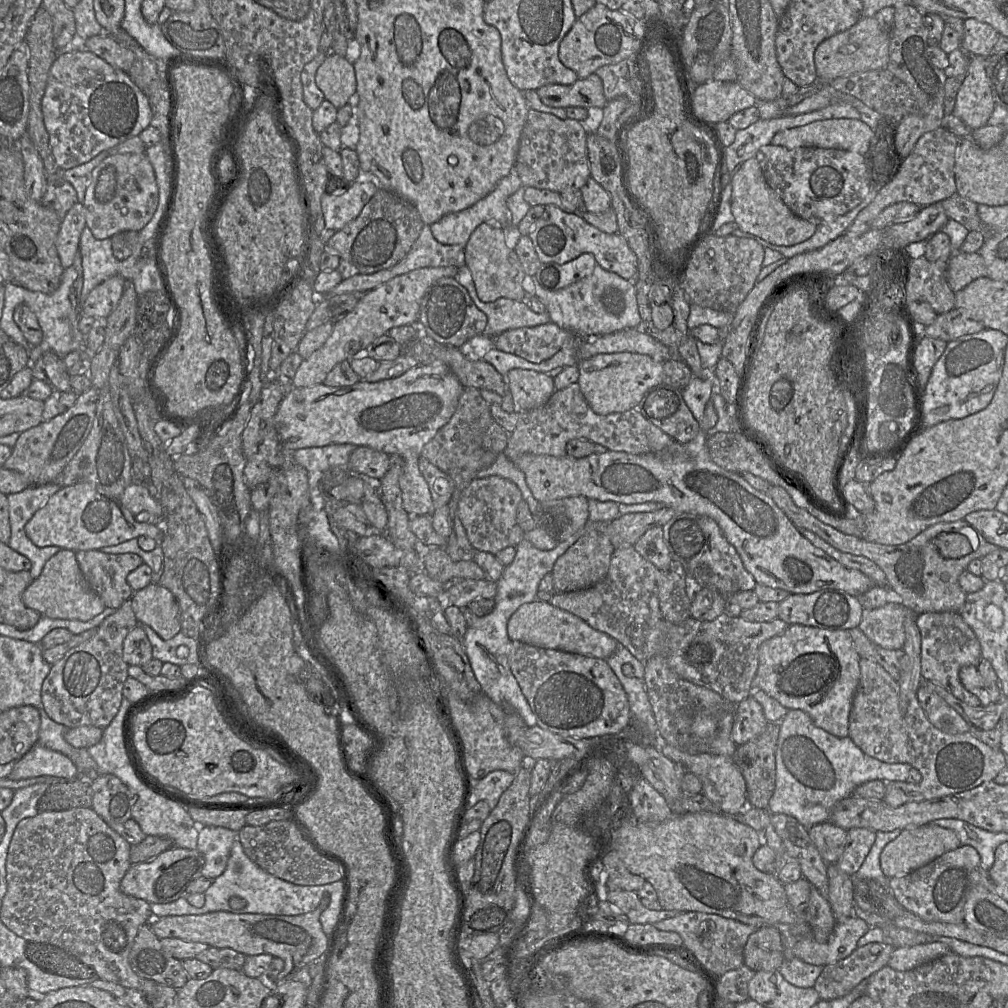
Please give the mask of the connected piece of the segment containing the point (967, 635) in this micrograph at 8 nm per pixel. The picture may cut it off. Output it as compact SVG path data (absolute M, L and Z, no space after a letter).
M927 612L916 616L921 635L921 674L939 684L970 706L982 706L980 700L961 683L959 671L964 666L978 666L982 660L979 640L959 612Z

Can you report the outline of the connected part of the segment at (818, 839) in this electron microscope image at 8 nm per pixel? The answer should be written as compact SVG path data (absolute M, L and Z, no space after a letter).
M830 821L815 824L809 829L809 836L827 864L834 864L842 856L847 831Z

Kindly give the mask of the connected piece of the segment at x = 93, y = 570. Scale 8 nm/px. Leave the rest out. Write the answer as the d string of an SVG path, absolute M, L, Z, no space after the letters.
M99 550L78 551L79 568L105 607L118 609L133 595L127 576L144 562L134 553L109 554Z

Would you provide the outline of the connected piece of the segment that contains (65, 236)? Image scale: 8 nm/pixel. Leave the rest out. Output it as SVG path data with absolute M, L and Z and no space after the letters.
M77 202L62 219L60 230L56 237L56 249L64 269L74 263L74 257L79 249L80 237L86 227L84 206Z

